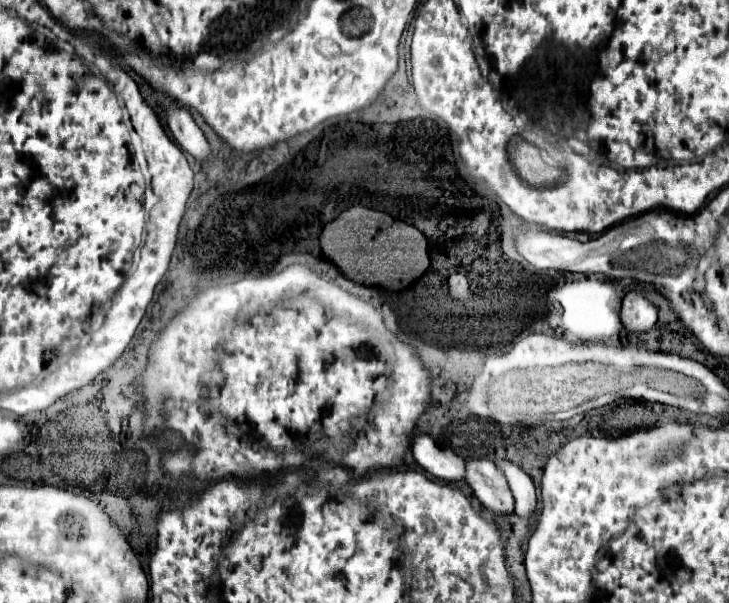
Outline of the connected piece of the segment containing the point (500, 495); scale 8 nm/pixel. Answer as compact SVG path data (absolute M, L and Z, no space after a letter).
M466 460L466 482L474 490L474 496L484 508L494 514L512 514L514 496L504 474L494 466L492 460Z

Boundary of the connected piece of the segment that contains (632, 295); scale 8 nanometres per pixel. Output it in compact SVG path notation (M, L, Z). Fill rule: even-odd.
M628 292L622 300L620 320L628 332L648 332L658 318L658 310L640 292Z

